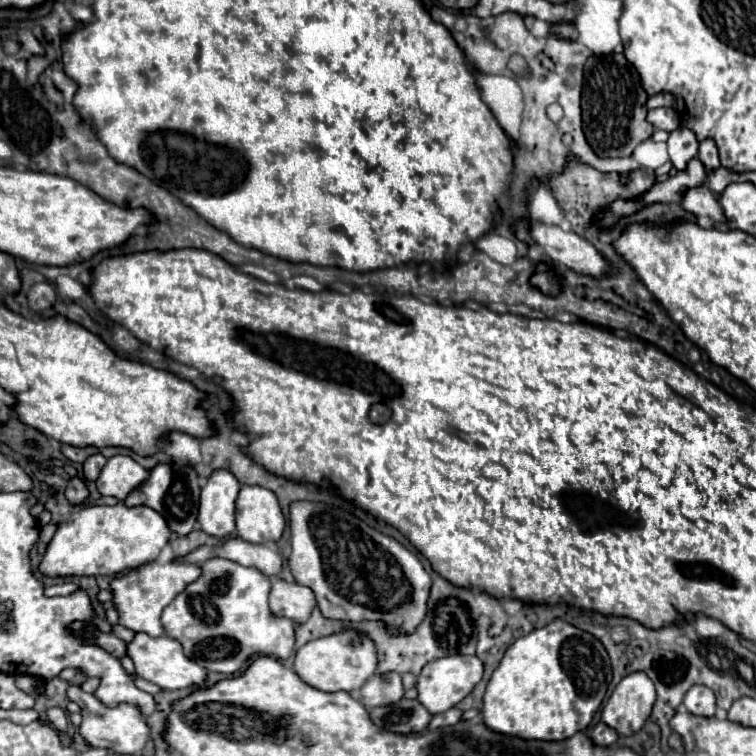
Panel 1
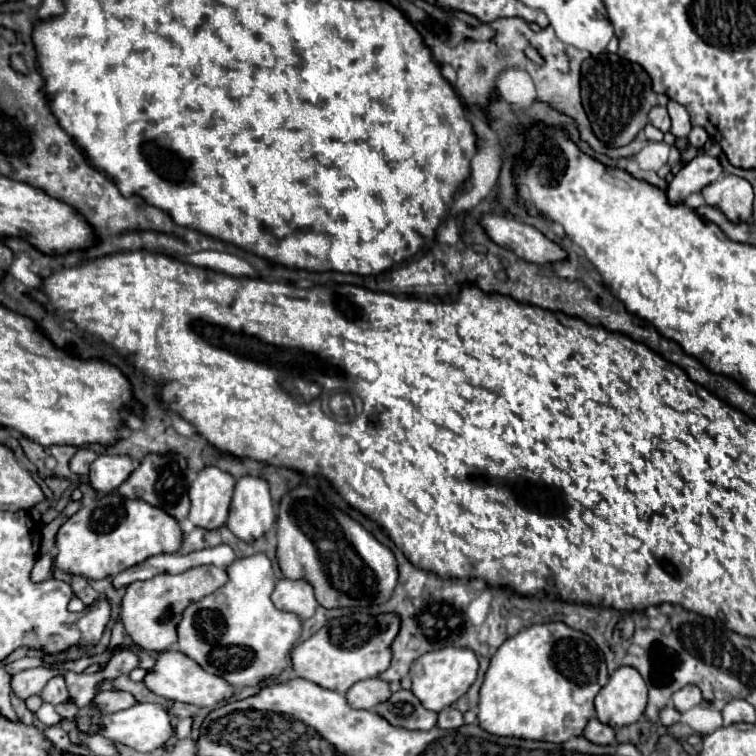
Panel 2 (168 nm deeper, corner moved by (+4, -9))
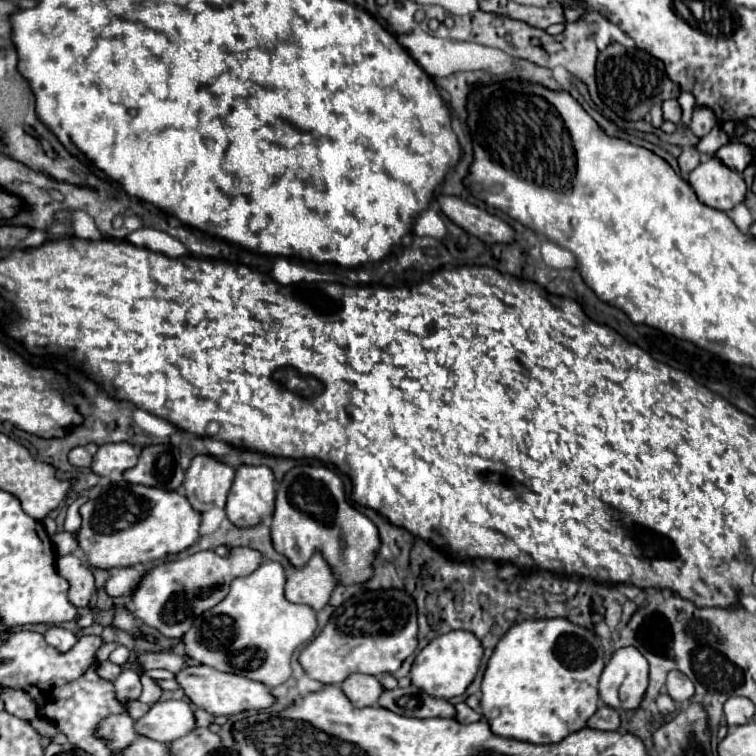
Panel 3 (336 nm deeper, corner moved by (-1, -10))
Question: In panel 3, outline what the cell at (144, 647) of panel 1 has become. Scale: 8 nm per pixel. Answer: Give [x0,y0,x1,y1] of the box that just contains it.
[175,664,275,716]

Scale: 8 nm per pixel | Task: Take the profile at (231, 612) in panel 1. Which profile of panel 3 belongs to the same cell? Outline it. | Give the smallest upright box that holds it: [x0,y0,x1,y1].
[183,560,317,688]

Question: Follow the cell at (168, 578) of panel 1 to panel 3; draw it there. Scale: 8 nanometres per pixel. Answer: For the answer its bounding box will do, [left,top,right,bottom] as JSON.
[131,548,261,638]

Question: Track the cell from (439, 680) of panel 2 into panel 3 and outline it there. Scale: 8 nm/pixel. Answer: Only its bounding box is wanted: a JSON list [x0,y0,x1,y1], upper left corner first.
[411,630,483,700]

